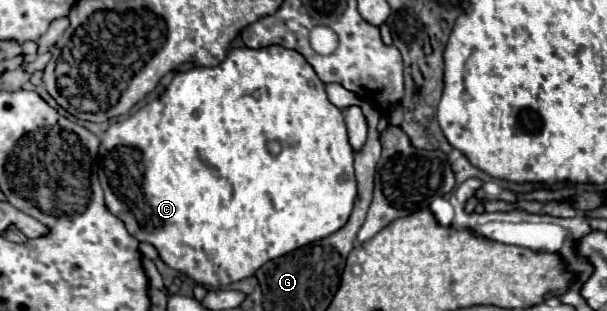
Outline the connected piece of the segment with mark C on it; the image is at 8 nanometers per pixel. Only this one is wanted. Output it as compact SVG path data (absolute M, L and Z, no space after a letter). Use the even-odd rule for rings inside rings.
M282 45L260 49L238 47L232 49L226 59L216 67L196 67L186 73L178 73L158 99L150 101L128 119L116 121L108 127L108 131L102 135L98 153L98 179L104 189L106 207L110 209L110 213L124 221L128 233L138 241L154 245L160 259L168 267L188 275L208 289L226 287L230 283L246 279L254 275L264 263L278 259L298 247L304 247L306 243L314 243L318 239L324 239L326 235L332 235L346 225L358 195L354 175L354 149L348 141L344 113L330 103L324 91L324 83L318 79L310 63L306 63L306 59L298 51L286 49Z

